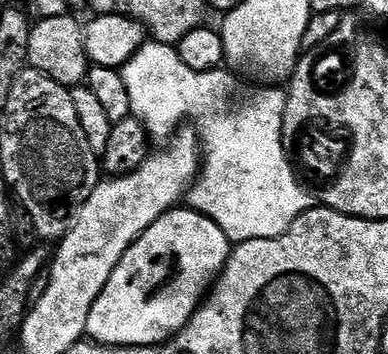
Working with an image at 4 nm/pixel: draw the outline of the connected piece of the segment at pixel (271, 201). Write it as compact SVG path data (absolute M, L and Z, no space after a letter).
M146 41L135 53L135 57L131 57L131 61L127 61L119 72L127 87L132 118L139 120L154 140L168 141L190 121L195 124L200 135L203 162L197 182L189 188L187 203L192 210L215 221L215 225L219 225L219 229L223 229L223 233L229 238L230 244L279 237L292 227L304 211L309 210L311 195L301 188L301 183L289 164L289 155L285 152L288 150L283 142L284 90L265 89L262 90L265 91L262 95L253 95L245 103L233 107L232 99L237 91L238 80L228 70L187 69L176 46L156 41Z

